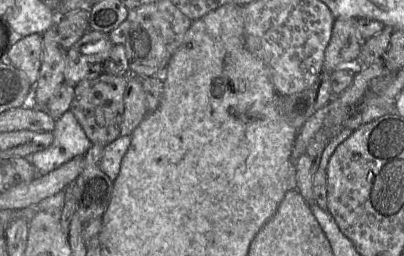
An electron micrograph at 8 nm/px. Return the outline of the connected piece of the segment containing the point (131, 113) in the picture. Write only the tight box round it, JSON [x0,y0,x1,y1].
[120,78,147,136]

